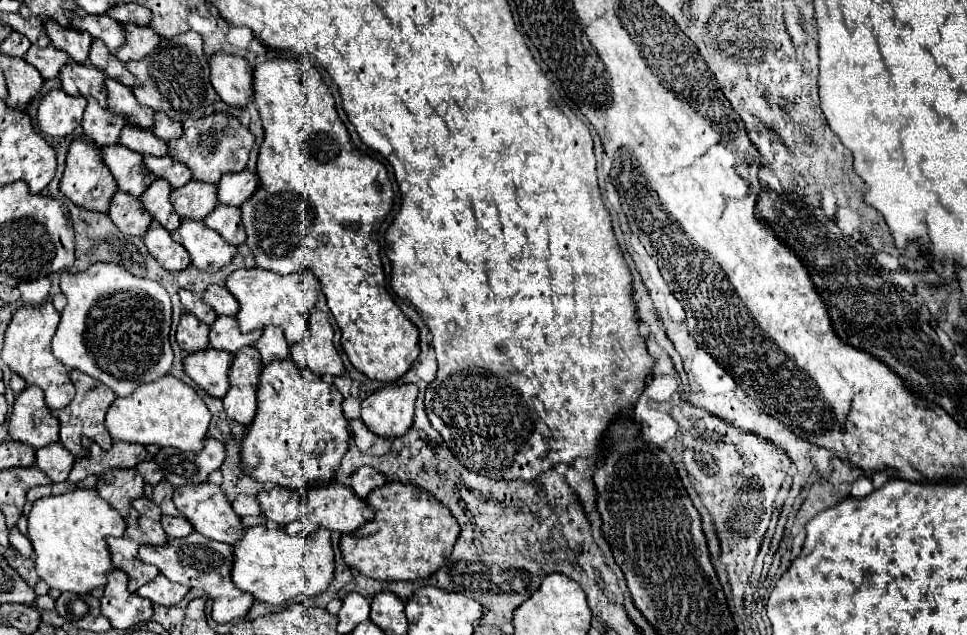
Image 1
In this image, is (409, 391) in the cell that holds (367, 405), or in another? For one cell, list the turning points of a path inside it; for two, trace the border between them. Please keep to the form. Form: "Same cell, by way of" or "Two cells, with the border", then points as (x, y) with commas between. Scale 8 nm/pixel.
Same cell, by way of (386, 396)

